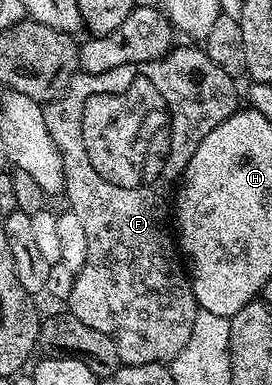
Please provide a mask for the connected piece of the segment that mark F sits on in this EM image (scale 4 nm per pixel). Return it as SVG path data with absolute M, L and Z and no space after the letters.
M177 44L161 58L156 58L150 62L140 62L139 64L123 64L123 68L111 68L111 72L99 72L98 74L74 73L64 93L54 98L52 102L44 107L47 132L51 134L51 140L55 144L55 148L61 153L61 159L63 160L63 172L65 173L63 194L64 197L69 197L68 209L75 216L79 216L79 220L83 223L83 233L87 236L85 265L76 271L75 277L72 279L72 295L68 299L67 305L69 306L67 306L67 310L68 313L74 314L79 320L83 320L83 324L88 324L91 328L97 329L98 332L103 332L103 336L111 336L111 340L115 340L115 348L119 352L121 361L126 366L155 364L156 362L168 364L172 362L175 356L179 356L179 352L183 352L183 344L187 344L187 340L191 340L193 325L196 324L199 317L199 307L193 295L193 284L190 275L179 257L179 250L175 245L175 238L171 233L170 223L169 226L165 223L165 201L170 201L171 191L145 190L145 192L127 192L127 188L123 188L123 184L103 184L101 180L97 180L91 174L91 162L96 160L96 158L137 158L137 136L139 136L139 132L145 134L145 124L143 124L143 110L145 110L145 78L143 76L145 74L153 78L153 82L159 86L161 92L167 92L171 96L187 94L187 96L195 98L195 106L199 106L199 116L195 116L195 118L199 118L197 139L200 142L195 142L193 136L191 136L189 148L199 148L199 144L205 139L207 132L211 132L216 126L223 124L223 120L227 120L231 115L237 113L239 103L237 103L237 86L233 83L235 81L234 75L229 74L223 68L219 68L219 64L215 64L215 60L211 60L211 56L207 56L204 49L197 47L196 50L193 47L196 45L185 45L189 46Z

